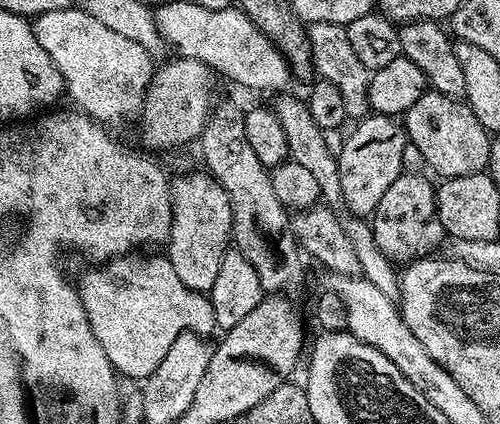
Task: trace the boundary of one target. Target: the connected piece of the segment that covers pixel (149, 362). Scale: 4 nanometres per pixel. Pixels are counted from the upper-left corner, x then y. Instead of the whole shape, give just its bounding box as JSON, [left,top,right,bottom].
[75,257,218,377]

